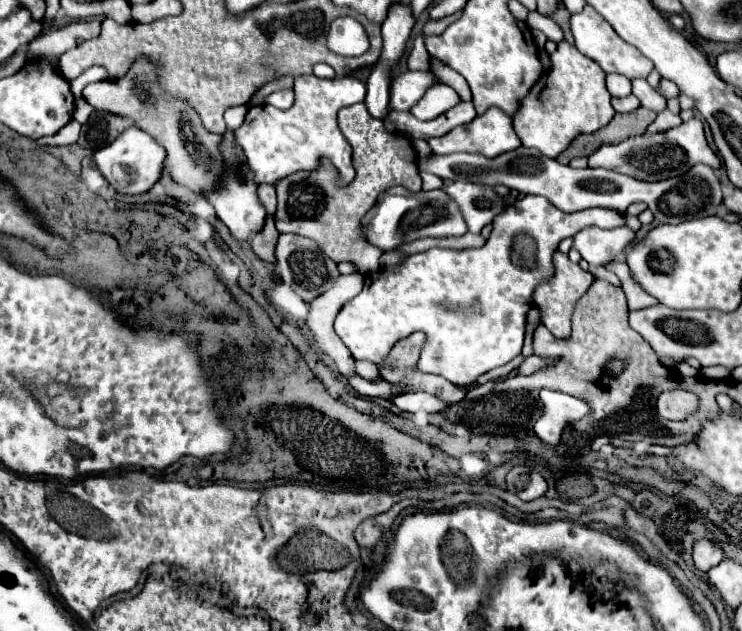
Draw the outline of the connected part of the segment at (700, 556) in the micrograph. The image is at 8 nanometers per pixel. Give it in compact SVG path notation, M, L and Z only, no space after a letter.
M698 539L694 543L694 565L700 569L700 571L708 571L710 567L714 567L716 563L720 563L724 559L724 553L722 553L722 547L716 545L714 541L710 539Z

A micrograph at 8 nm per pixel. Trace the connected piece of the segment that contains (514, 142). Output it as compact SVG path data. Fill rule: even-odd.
M490 107L484 115L478 115L470 123L460 125L456 129L452 129L450 133L442 135L442 137L430 137L428 145L438 155L448 155L448 153L456 153L456 151L468 151L468 153L482 153L484 157L498 157L498 155L502 155L506 151L518 149L522 143L520 143L516 131L512 127L512 117L506 115L498 107Z

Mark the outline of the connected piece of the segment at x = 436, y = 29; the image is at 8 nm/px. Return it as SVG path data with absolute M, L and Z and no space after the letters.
M460 10L451 16L441 19L440 21L434 21L432 19L429 19L428 22L423 27L423 30L422 30L423 35L442 34L450 24L452 24L454 21L460 18L462 13L463 13L463 10Z

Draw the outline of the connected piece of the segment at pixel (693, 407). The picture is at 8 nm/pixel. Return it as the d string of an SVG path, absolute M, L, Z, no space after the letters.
M664 391L658 397L658 413L664 419L672 419L672 421L682 421L688 415L696 413L700 405L698 395L690 393L690 391Z

